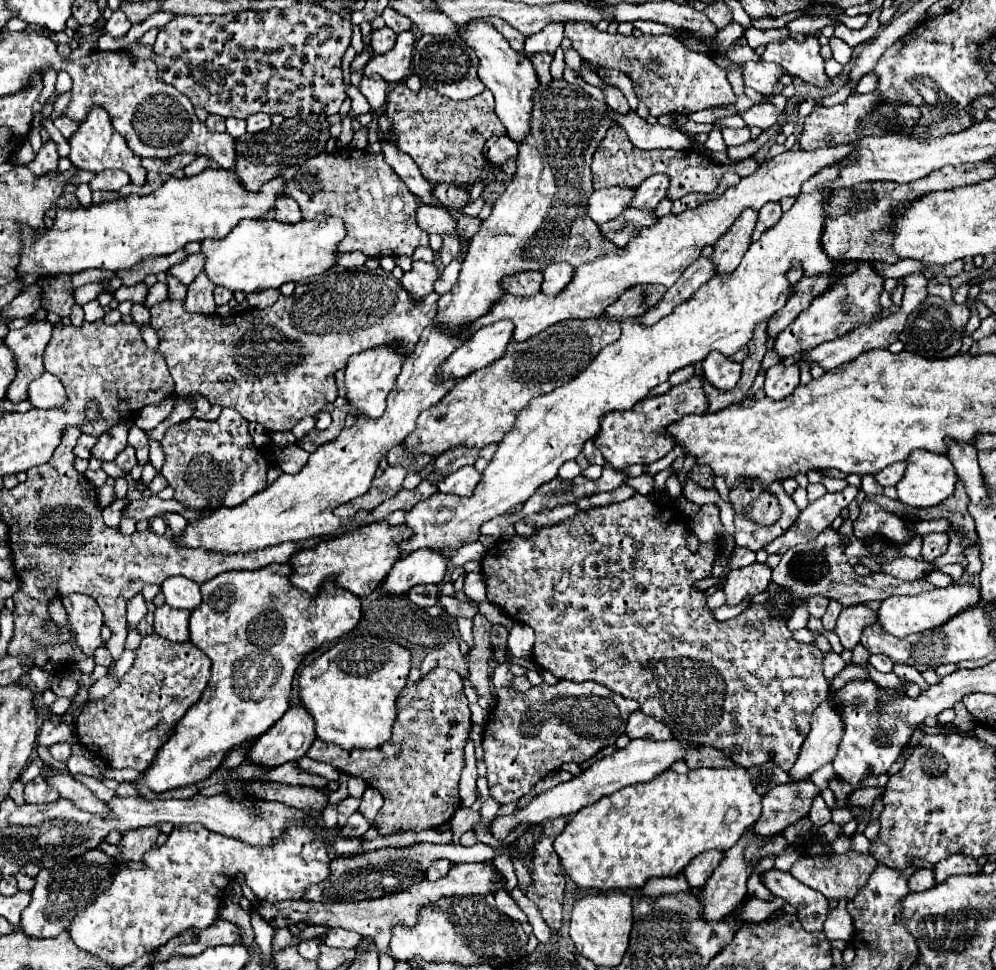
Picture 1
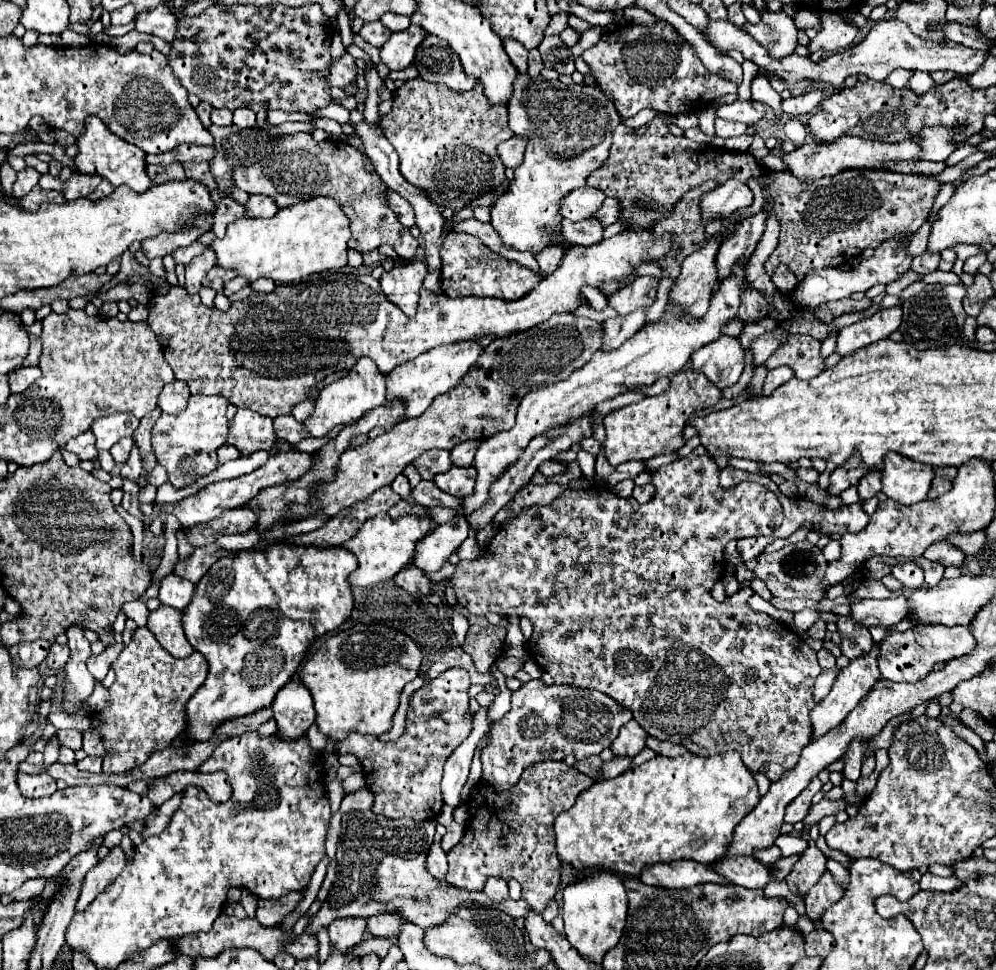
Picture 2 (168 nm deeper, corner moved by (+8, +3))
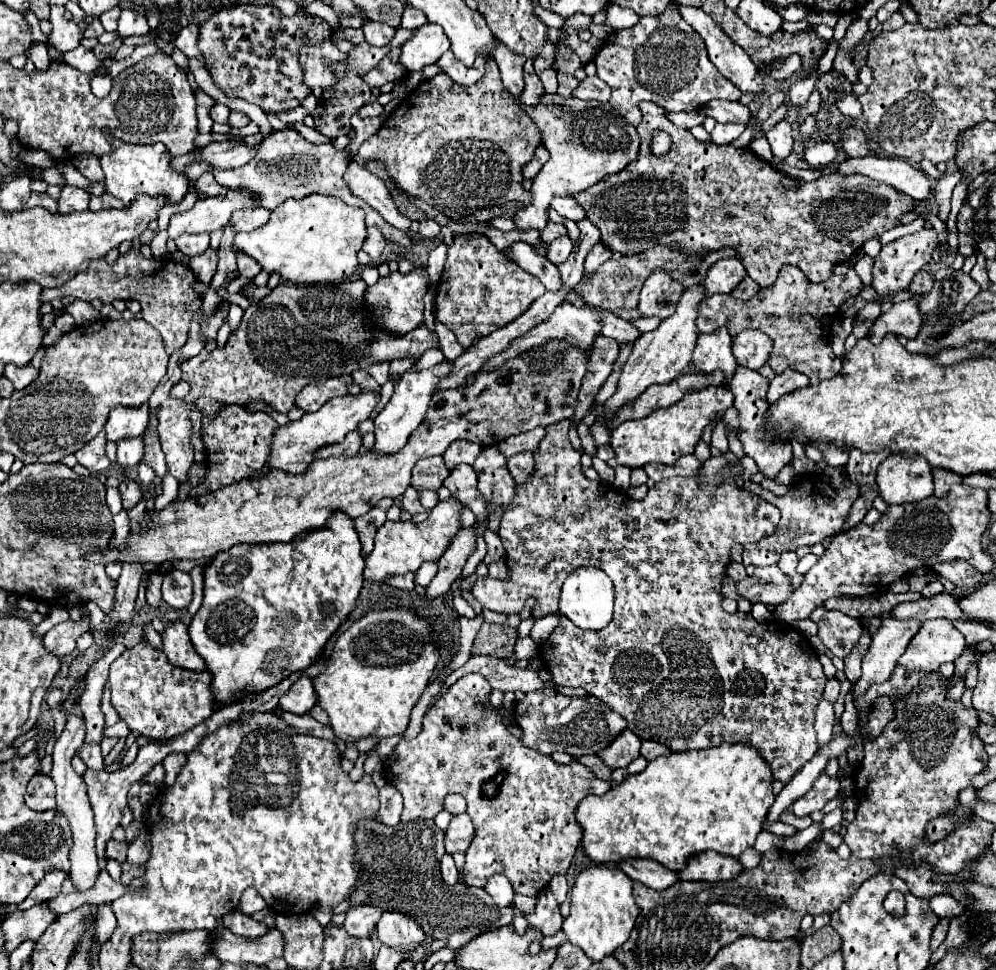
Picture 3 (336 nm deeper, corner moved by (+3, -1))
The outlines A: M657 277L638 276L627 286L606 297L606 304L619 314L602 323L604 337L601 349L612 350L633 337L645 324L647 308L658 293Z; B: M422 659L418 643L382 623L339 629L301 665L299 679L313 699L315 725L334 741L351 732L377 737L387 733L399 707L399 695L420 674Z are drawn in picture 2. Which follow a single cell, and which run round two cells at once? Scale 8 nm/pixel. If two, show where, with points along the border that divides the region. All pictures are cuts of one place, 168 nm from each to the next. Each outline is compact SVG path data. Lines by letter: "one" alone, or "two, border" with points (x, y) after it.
A: two, border (646, 308), (640, 307), (626, 315), (619, 316)
B: one

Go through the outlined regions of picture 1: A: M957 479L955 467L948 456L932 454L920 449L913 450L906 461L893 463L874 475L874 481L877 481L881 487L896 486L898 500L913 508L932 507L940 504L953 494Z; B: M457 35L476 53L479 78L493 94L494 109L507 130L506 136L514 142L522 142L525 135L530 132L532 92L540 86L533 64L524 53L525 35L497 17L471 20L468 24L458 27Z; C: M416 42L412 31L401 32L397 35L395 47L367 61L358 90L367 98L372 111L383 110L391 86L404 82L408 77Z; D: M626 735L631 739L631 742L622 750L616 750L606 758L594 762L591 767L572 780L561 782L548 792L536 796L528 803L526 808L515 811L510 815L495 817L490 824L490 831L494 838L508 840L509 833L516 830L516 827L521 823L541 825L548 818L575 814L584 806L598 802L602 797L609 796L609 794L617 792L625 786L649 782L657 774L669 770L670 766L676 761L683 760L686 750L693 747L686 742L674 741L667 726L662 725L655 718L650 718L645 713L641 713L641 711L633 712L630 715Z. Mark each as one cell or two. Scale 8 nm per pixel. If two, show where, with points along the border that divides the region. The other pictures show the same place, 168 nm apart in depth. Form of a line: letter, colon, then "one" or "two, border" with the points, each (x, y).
A: two, border (906, 461), (904, 472), (896, 485)
B: two, border (485, 20), (518, 53), (523, 53)
C: two, border (364, 75), (378, 73), (391, 85)
D: two, border (671, 739), (653, 740), (643, 737), (631, 740)

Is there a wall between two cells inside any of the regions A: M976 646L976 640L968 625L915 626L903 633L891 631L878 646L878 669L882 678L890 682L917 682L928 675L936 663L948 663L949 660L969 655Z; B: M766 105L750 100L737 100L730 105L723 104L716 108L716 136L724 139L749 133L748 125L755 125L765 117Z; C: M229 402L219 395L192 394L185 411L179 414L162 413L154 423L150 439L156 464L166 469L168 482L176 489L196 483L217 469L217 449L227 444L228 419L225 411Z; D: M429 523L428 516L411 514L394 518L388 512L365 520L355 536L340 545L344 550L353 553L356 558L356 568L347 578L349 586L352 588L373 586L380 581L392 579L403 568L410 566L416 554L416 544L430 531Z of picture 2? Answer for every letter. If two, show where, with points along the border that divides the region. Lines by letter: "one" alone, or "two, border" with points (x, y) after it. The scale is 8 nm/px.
A: one
B: two, border (716, 118), (740, 121), (747, 125)
C: one
D: one

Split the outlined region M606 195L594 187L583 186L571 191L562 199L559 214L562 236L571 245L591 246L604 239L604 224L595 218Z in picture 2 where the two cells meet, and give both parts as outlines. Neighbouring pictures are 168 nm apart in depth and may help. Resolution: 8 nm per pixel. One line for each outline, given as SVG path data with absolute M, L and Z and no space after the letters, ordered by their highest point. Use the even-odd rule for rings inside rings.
M583 186L571 191L562 199L559 214L561 218L570 219L573 222L583 221L595 216L595 212L601 209L606 195L594 187Z
M595 216L579 222L561 218L560 223L562 225L562 236L571 245L591 246L604 239L603 234L606 227Z

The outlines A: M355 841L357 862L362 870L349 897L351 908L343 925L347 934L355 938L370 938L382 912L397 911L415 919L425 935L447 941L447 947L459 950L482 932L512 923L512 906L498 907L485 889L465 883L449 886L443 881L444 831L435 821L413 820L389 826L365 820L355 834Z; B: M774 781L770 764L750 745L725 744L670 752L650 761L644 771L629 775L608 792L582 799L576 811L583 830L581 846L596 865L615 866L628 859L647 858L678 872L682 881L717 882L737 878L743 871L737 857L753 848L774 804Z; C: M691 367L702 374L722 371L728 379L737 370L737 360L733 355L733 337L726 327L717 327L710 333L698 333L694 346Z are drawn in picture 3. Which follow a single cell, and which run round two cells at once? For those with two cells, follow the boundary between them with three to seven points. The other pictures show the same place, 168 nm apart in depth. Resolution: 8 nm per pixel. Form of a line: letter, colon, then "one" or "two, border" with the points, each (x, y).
A: two, border (351, 906), (363, 903), (370, 904), (377, 906), (382, 911)
B: two, border (736, 858), (708, 849), (694, 854), (677, 871)
C: one

